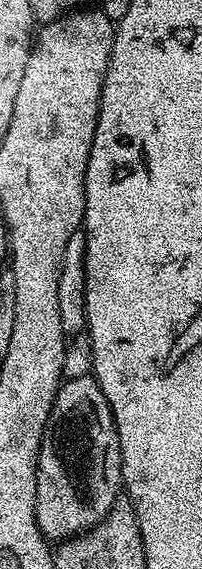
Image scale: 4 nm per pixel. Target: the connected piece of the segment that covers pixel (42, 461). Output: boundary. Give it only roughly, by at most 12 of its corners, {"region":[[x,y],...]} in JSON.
{"region":[[92,374],[57,388],[37,455],[46,540],[105,522],[121,442]]}

